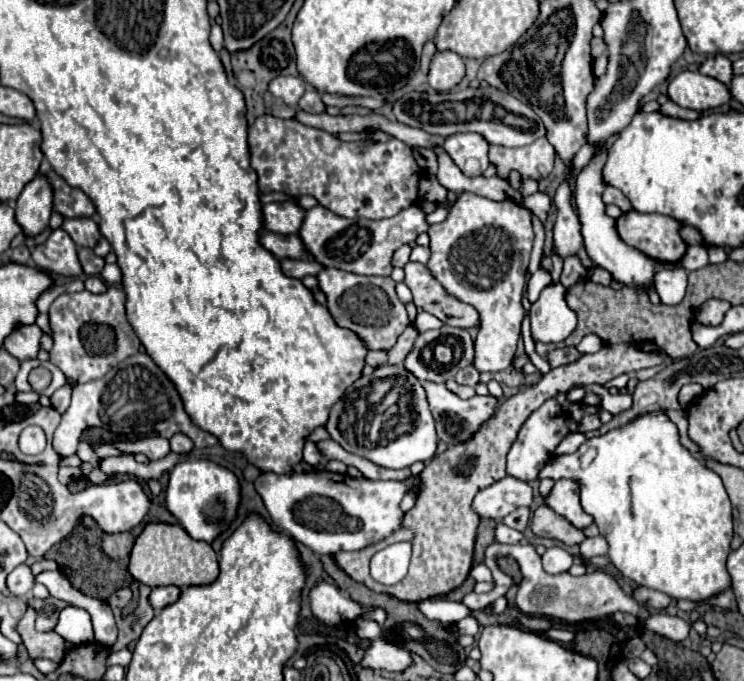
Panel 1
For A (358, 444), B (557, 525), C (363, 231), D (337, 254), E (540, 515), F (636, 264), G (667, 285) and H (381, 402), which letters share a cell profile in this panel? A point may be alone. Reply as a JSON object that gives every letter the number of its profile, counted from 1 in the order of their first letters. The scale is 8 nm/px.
{"A":1,"B":2,"C":3,"D":3,"E":2,"F":4,"G":5,"H":1}

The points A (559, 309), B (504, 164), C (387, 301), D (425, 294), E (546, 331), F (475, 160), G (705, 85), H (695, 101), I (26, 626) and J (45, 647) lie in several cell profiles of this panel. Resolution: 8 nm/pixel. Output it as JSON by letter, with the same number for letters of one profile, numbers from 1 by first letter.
{"A":1,"B":2,"C":3,"D":4,"E":1,"F":5,"G":6,"H":6,"I":7,"J":7}

